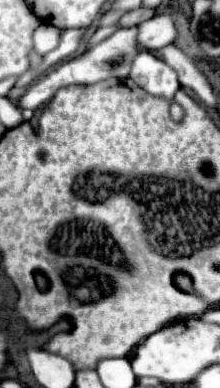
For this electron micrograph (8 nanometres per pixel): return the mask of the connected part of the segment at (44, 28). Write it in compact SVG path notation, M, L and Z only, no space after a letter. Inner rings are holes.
M49 23L41 25L41 27L35 31L35 35L33 35L35 51L37 51L39 55L47 55L51 49L57 47L59 37L61 37L61 29L59 29L59 27L49 25Z

